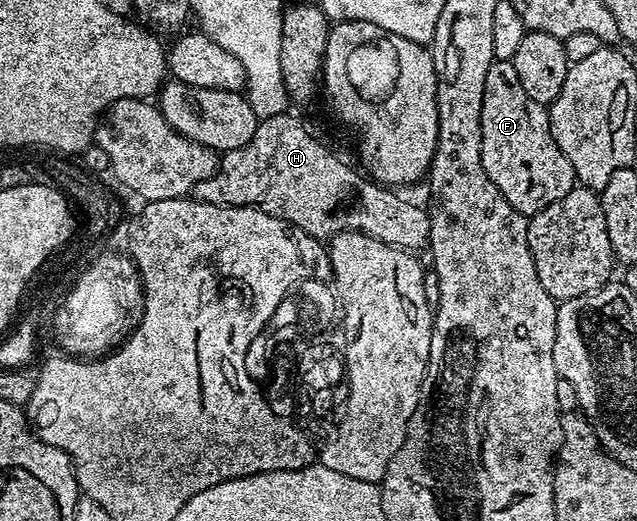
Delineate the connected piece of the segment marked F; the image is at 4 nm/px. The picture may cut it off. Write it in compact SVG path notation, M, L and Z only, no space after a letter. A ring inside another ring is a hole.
M494 60L487 70L481 111L481 161L487 178L499 186L499 194L526 218L551 206L551 202L559 202L575 187L571 162L549 132L546 105L527 98L512 60Z

